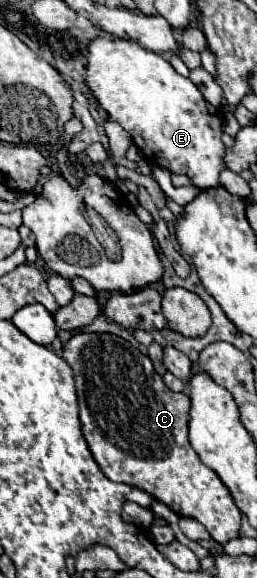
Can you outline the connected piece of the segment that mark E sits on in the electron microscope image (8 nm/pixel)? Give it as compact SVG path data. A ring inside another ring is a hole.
M96 38L88 48L88 66L86 82L98 104L108 112L110 120L118 122L134 140L134 144L144 152L144 158L150 164L158 164L170 172L186 174L192 184L200 190L212 188L218 184L218 176L224 170L224 142L222 142L222 124L224 116L218 108L204 100L200 90L184 76L180 76L168 60L160 54L150 52L130 40L106 40Z

